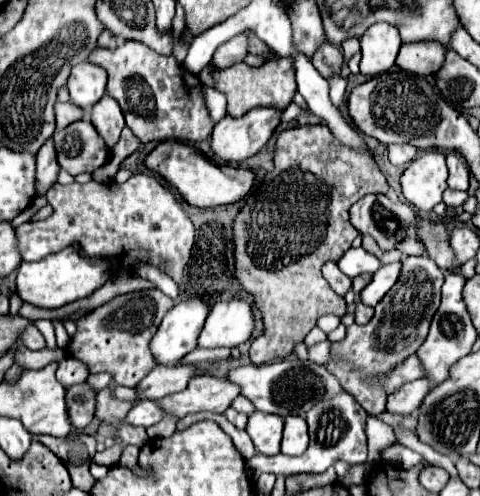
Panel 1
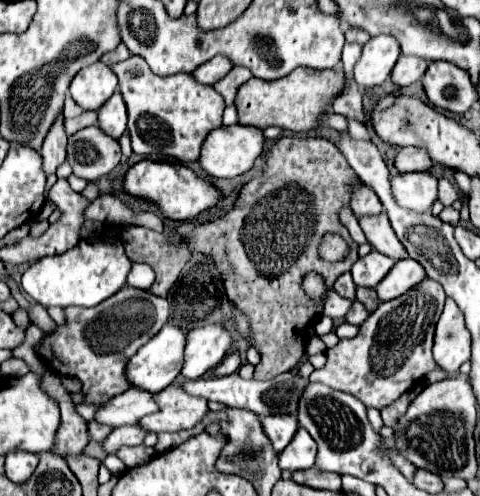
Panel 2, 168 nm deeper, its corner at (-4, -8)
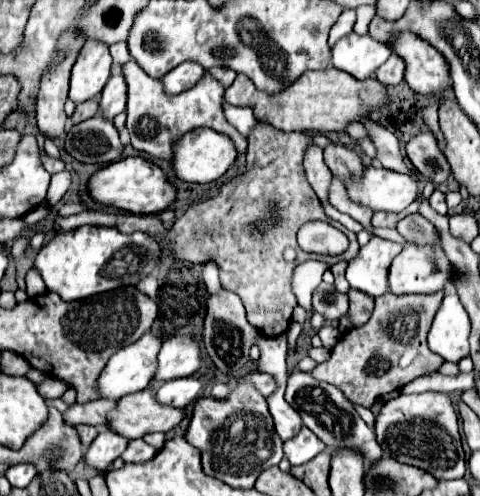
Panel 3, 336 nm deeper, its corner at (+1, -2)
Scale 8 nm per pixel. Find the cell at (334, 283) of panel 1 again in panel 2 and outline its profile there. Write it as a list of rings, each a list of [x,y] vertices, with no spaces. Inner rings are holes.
[[[350,272],[342,274],[342,276],[334,282],[334,288],[336,288],[336,292],[338,292],[340,296],[344,296],[344,298],[348,298],[348,300],[356,300],[356,286],[354,286],[354,282],[352,282]]]

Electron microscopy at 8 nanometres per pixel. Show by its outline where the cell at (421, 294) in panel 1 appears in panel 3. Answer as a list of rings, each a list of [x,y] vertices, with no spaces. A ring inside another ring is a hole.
[[[443,292],[435,294],[383,294],[375,300],[371,318],[341,336],[331,358],[311,372],[313,378],[329,382],[357,406],[371,408],[375,398],[403,388],[413,378],[435,372],[445,360],[427,348],[427,332],[431,320],[443,300]]]

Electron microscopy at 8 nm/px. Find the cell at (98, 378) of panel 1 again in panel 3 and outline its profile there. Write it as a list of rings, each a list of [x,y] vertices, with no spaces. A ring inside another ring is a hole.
[[[47,378],[41,386],[39,386],[39,394],[45,398],[45,400],[55,400],[55,398],[61,398],[65,394],[69,386],[59,380],[59,378]]]

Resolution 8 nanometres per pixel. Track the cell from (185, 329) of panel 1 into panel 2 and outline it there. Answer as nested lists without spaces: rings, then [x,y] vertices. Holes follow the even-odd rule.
[[[164,326],[148,344],[144,344],[126,364],[126,378],[130,380],[132,388],[144,388],[146,392],[160,392],[174,382],[182,368],[182,354],[184,354],[186,334],[176,326]]]

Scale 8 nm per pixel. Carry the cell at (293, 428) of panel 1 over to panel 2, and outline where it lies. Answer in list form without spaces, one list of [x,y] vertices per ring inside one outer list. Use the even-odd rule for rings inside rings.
[[[298,428],[294,440],[280,452],[280,468],[282,470],[306,470],[314,466],[316,458],[316,444],[312,436],[304,430]]]

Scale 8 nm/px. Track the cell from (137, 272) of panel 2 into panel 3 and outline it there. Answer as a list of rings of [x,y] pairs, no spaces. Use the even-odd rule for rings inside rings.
[[[149,274],[149,276],[141,278],[141,280],[139,280],[139,284],[137,284],[137,288],[139,288],[143,294],[151,296],[151,298],[155,298],[159,293],[159,284],[153,274]]]

